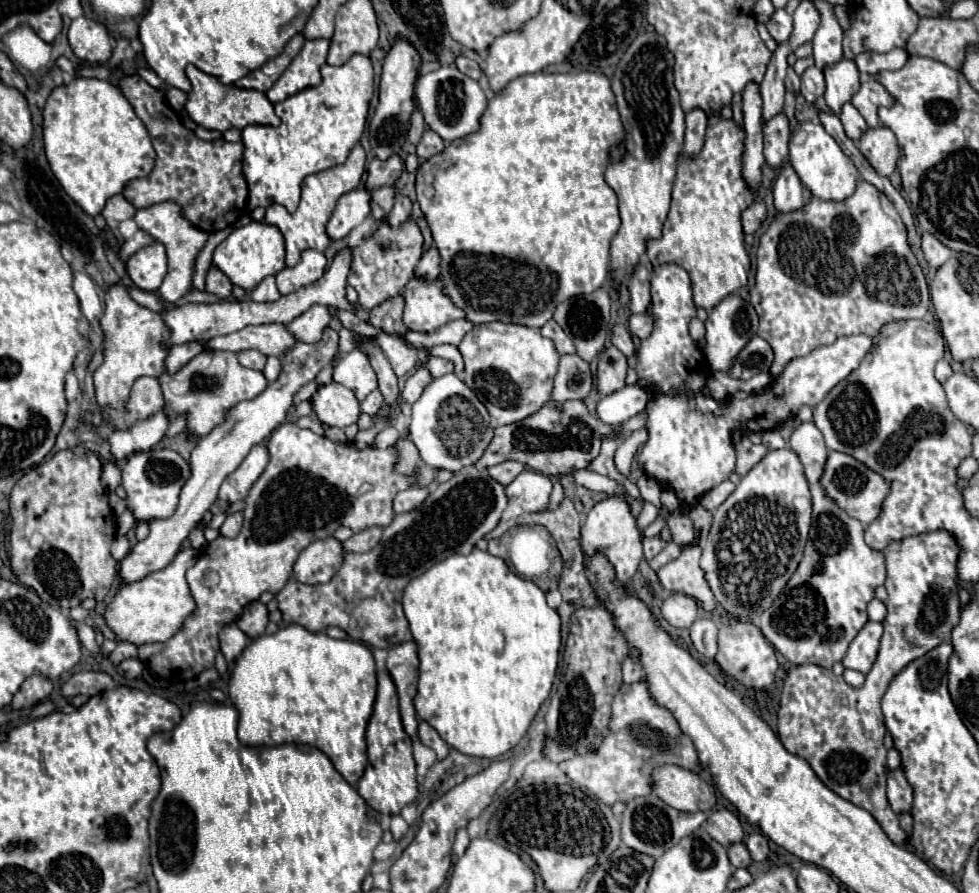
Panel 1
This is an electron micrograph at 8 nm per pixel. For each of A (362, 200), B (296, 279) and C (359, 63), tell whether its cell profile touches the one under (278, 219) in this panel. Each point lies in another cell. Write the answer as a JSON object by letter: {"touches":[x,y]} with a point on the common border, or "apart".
{"A":{"touches":[333,210]},"B":{"touches":[301,255]},"C":{"touches":[307,176]}}

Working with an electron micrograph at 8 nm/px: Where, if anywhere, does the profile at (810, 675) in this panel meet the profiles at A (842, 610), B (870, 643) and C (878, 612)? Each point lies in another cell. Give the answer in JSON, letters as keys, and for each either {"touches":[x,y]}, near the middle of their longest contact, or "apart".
{"A":{"touches":[814,664]},"B":{"touches":[878,648]},"C":{"touches":[886,612]}}

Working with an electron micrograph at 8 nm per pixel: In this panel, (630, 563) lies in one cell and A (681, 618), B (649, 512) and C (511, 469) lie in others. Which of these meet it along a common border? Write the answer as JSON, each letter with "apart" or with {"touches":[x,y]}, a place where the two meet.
{"A":"apart","B":{"touches":[637,525]},"C":"apart"}

